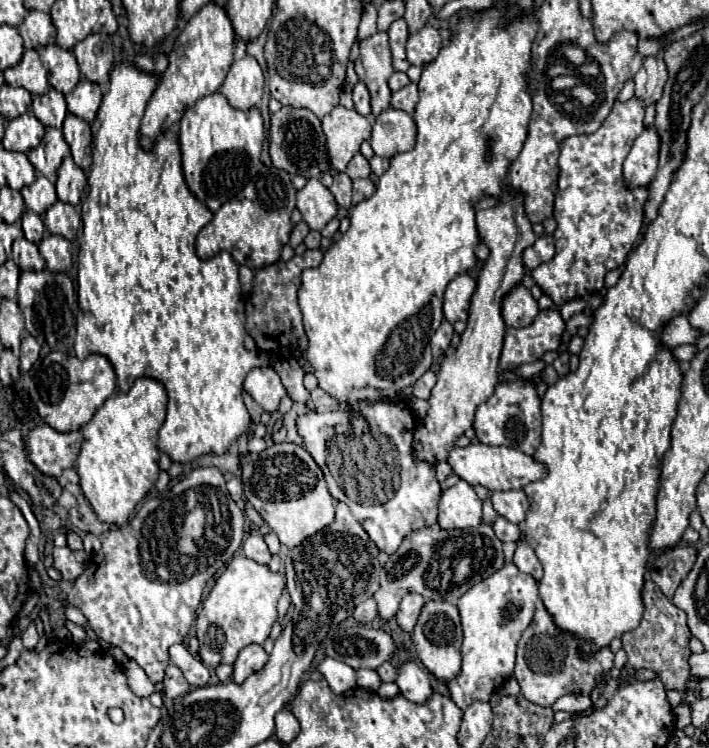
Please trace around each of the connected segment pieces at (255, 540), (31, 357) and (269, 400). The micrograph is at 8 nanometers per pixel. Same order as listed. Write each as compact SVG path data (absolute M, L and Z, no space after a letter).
M249 535L249 537L243 541L243 553L245 553L249 559L253 559L253 561L257 561L257 563L263 563L263 565L267 565L267 563L271 561L271 553L269 553L267 543L263 541L261 535Z
M25 335L21 341L21 371L29 371L33 367L33 363L39 359L39 343L31 337Z
M255 367L245 379L245 391L267 411L275 413L281 399L287 395L273 367Z

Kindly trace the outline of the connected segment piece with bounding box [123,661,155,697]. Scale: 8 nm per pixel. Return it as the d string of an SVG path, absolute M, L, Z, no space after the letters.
M129 661L129 663L123 667L123 671L125 671L125 675L127 675L127 679L129 679L129 687L131 687L131 691L133 691L135 695L149 697L149 695L155 691L155 685L151 683L151 679L145 675L145 671L143 671L137 663Z

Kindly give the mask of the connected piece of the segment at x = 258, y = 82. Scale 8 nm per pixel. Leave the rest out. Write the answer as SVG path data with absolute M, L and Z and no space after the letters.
M245 55L235 61L225 77L221 93L229 99L235 109L251 109L261 101L263 95L263 71L255 57Z

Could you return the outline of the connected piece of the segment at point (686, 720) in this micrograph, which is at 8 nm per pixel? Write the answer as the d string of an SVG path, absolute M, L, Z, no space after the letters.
M679 705L673 709L673 715L675 715L675 725L679 729L683 729L685 725L691 723L691 709L687 705Z

